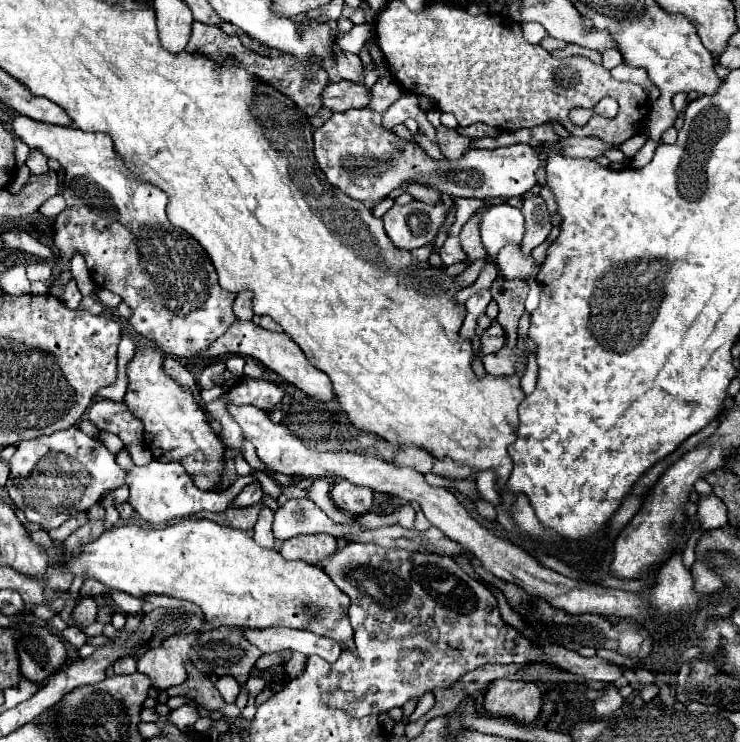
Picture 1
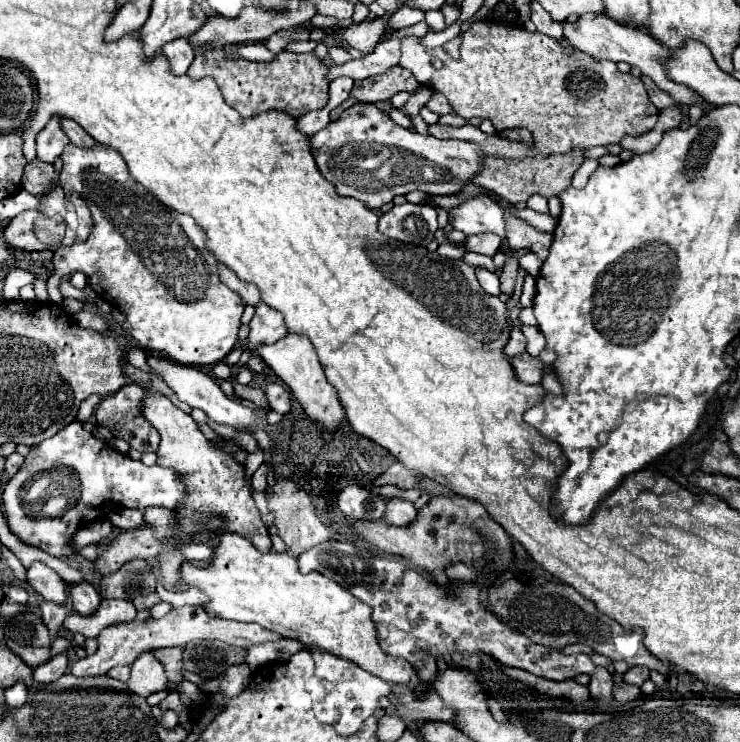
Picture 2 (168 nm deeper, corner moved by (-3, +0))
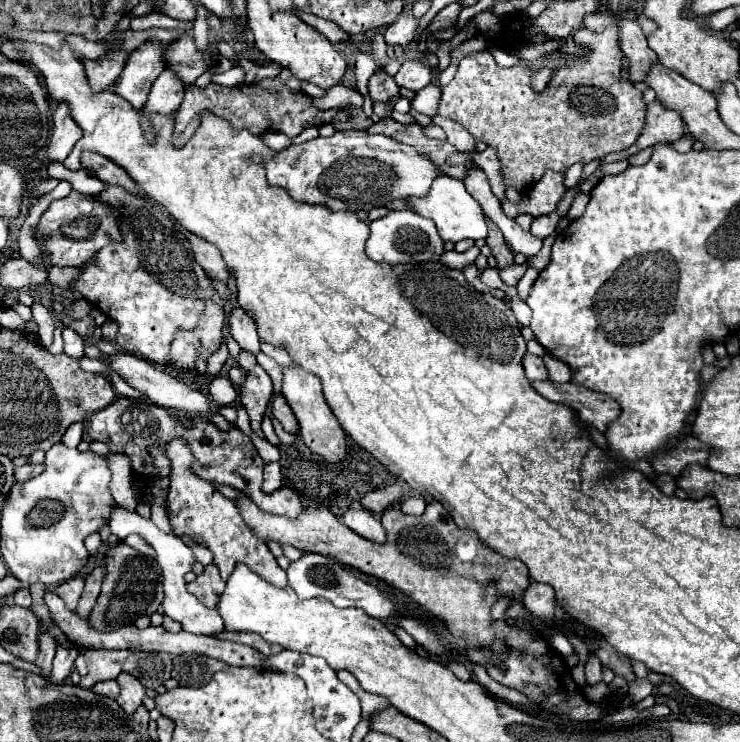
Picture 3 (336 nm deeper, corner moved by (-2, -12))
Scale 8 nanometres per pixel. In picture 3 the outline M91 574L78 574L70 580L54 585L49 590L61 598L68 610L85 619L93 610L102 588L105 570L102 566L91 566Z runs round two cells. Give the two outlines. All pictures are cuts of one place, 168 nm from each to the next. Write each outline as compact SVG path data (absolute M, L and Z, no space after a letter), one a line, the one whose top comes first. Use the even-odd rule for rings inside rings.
M91 566L93 572L91 574L87 572L84 589L75 613L85 619L89 617L89 614L93 610L97 598L102 588L102 582L105 576L105 570L102 566Z
M78 574L76 577L70 578L70 580L60 583L60 585L54 585L50 587L49 590L56 596L61 598L62 603L65 604L70 611L76 611L78 600L80 600L84 584L85 584L86 574Z

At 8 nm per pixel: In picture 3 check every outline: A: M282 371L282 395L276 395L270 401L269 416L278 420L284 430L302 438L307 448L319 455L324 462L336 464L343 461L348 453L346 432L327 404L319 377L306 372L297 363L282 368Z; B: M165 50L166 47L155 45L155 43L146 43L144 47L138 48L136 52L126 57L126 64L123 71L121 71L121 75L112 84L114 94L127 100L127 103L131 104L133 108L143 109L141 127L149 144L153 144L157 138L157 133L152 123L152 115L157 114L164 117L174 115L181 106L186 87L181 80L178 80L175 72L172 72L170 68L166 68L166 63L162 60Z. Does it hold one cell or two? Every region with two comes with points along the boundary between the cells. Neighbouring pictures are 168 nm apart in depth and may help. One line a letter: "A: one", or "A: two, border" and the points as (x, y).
A: two, border (282, 395), (296, 417), (299, 435)
B: two, border (166, 68), (152, 82), (147, 99), (143, 104), (143, 109)

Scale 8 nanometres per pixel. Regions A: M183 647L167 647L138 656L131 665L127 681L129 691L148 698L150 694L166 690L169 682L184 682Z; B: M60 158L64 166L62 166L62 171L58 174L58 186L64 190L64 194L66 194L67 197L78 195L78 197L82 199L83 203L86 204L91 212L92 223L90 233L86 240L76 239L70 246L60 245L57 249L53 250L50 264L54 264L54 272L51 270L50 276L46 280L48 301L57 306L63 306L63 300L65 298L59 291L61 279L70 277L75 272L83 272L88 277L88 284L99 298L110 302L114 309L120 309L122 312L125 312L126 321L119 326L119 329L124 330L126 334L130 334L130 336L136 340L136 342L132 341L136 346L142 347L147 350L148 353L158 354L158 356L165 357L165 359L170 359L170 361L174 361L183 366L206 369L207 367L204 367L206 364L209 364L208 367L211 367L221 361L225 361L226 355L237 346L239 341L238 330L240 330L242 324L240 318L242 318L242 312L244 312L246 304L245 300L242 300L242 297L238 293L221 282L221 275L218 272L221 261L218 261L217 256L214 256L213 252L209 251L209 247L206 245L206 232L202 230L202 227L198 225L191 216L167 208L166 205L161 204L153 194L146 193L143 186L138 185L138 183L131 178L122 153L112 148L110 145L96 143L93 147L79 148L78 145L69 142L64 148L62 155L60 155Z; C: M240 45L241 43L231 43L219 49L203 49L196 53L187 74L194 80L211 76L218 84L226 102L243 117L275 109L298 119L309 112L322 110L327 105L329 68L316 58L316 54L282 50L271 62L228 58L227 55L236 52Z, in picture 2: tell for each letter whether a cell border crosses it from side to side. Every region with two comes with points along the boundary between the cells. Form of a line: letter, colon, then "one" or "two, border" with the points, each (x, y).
A: two, border (150, 652), (161, 662), (169, 681)
B: one
C: one

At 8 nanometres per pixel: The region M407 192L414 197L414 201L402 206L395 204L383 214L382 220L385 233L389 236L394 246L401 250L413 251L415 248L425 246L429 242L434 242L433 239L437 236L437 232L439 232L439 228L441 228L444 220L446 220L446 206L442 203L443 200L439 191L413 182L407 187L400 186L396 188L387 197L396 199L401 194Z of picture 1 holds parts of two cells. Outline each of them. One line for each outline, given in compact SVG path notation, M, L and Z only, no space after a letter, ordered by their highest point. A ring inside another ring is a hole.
M411 183L407 187L399 187L393 190L389 196L390 199L396 199L403 193L409 193L413 196L414 200L419 200L425 204L436 205L442 203L441 193L433 188L425 187L421 184Z
M414 200L410 204L395 204L383 214L385 233L396 248L413 251L434 242L439 228L446 220L443 203L425 204Z

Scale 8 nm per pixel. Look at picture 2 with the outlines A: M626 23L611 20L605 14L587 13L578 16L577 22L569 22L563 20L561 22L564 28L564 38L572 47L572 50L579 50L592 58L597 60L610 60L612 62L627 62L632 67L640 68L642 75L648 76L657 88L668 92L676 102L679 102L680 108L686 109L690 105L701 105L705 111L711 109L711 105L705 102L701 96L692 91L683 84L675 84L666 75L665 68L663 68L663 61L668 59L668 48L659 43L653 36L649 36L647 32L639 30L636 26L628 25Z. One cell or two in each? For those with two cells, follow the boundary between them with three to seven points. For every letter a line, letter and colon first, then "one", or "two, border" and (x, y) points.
A: one

